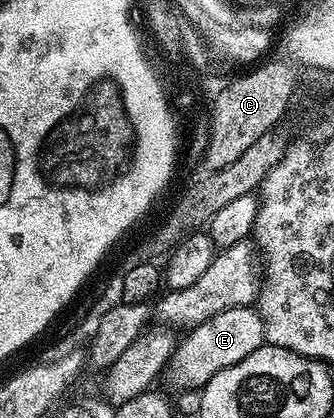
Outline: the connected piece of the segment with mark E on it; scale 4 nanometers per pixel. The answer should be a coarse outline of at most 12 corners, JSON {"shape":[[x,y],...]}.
{"shape":[[227,308],[192,327],[167,379],[203,388],[266,345],[261,313]]}

